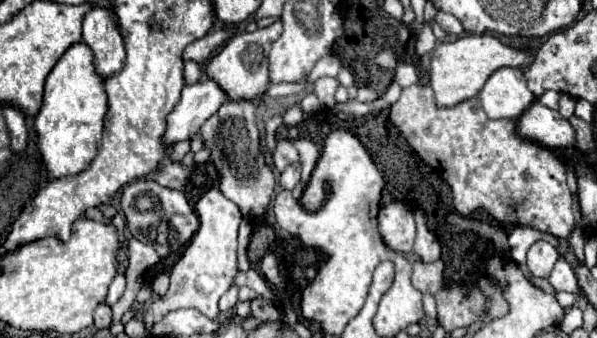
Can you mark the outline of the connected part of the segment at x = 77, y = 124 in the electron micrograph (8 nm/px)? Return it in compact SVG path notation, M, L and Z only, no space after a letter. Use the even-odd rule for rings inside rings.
M86 43L72 45L46 77L42 107L34 121L38 151L50 179L78 175L90 167L102 141L104 115L106 91L104 81L94 73L94 55Z

